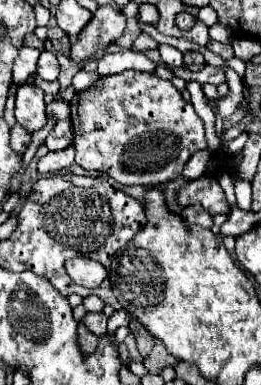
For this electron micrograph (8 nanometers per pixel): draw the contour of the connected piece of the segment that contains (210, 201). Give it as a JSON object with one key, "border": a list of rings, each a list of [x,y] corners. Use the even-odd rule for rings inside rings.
{"border":[[[209,171],[203,177],[191,181],[187,187],[179,189],[179,203],[181,205],[201,203],[211,215],[229,211],[229,203],[225,201],[225,193],[219,187],[217,175],[213,171]]]}

